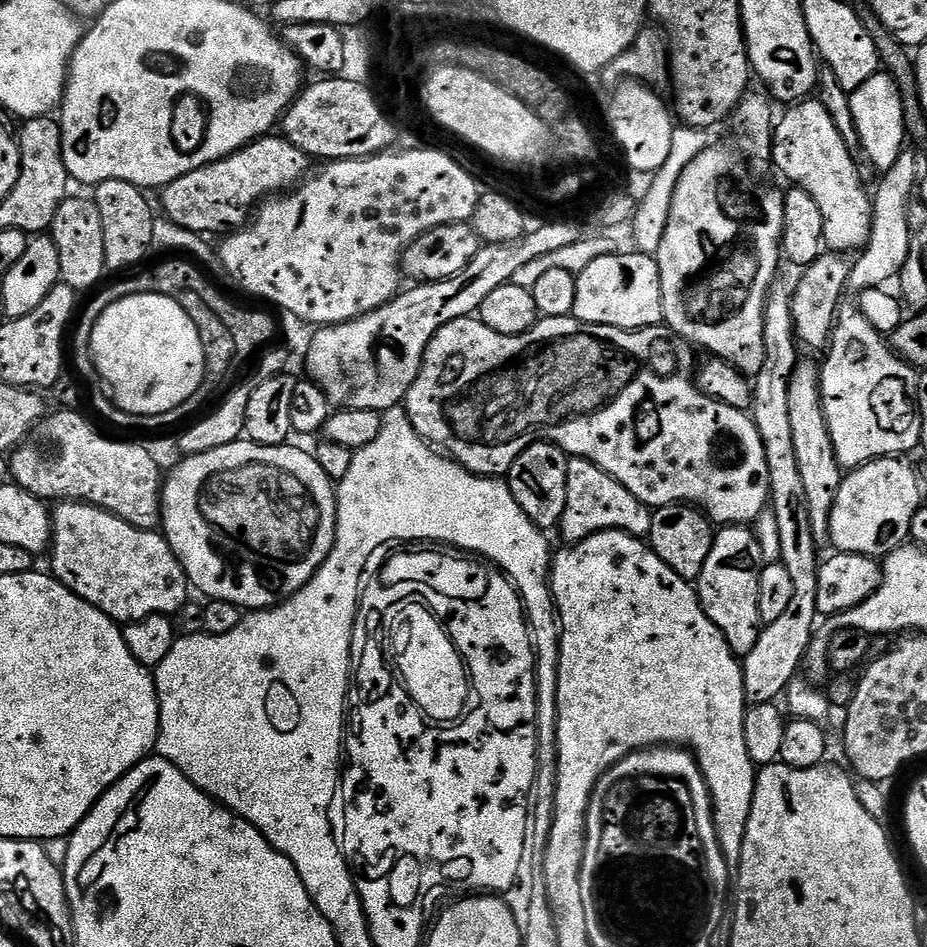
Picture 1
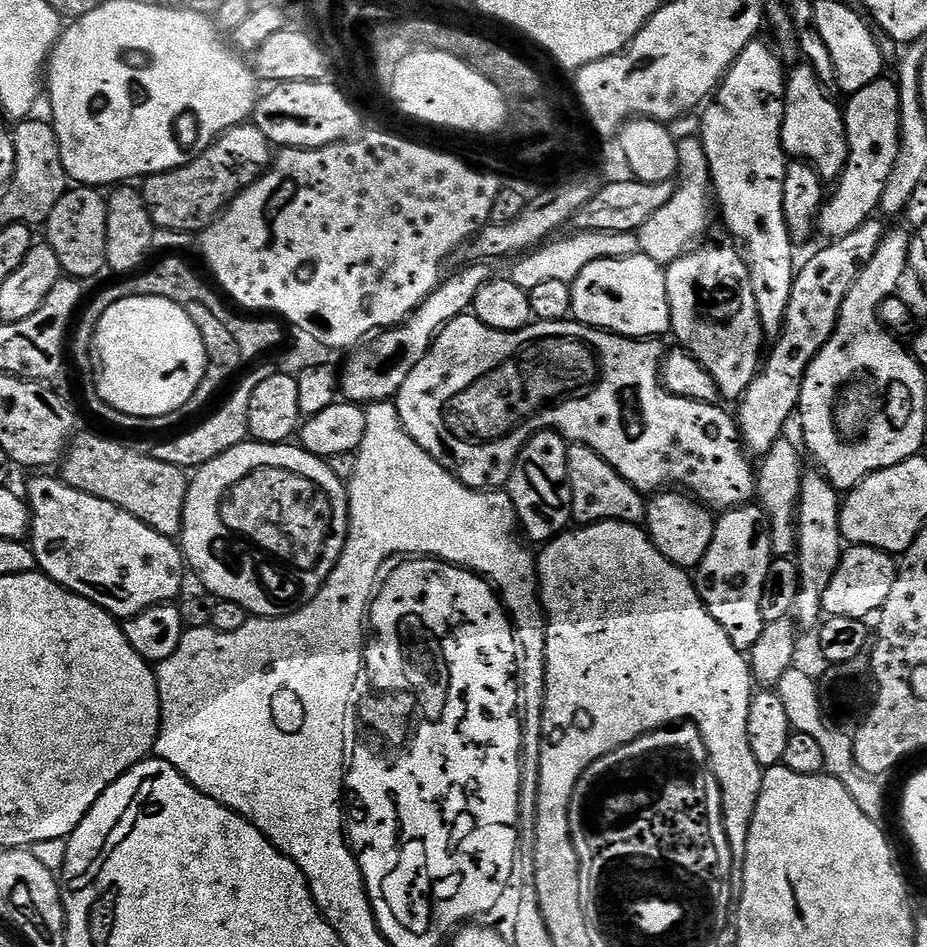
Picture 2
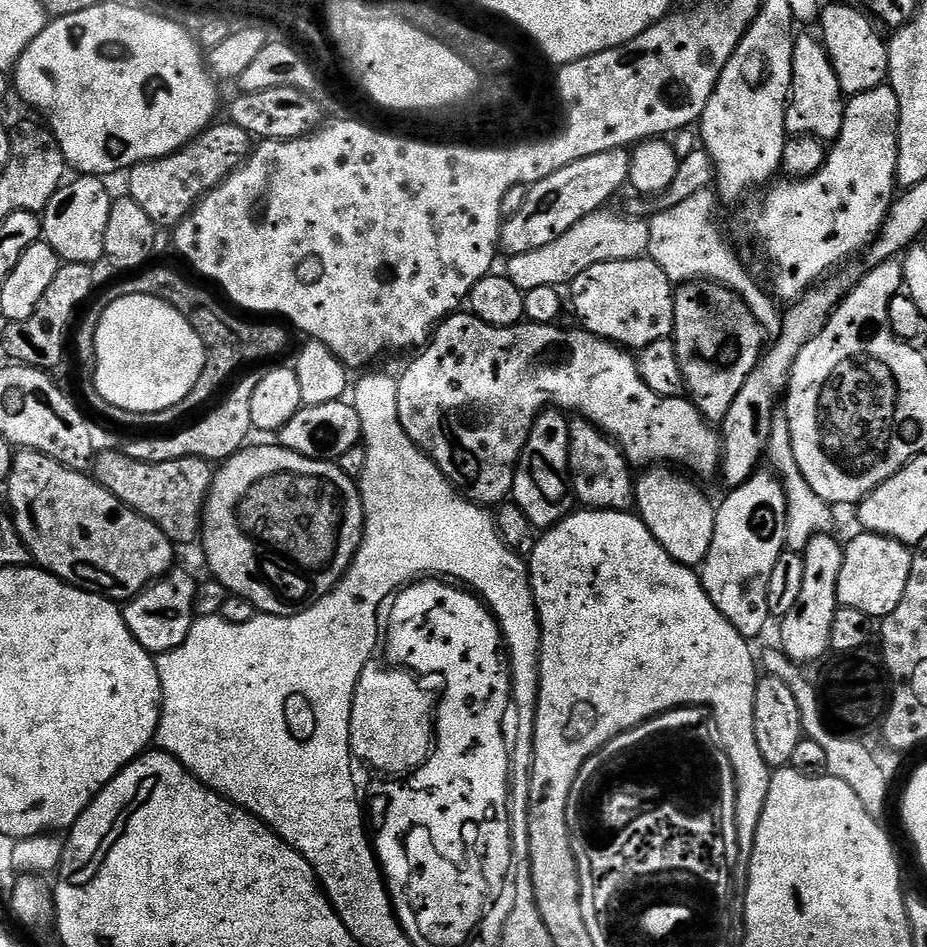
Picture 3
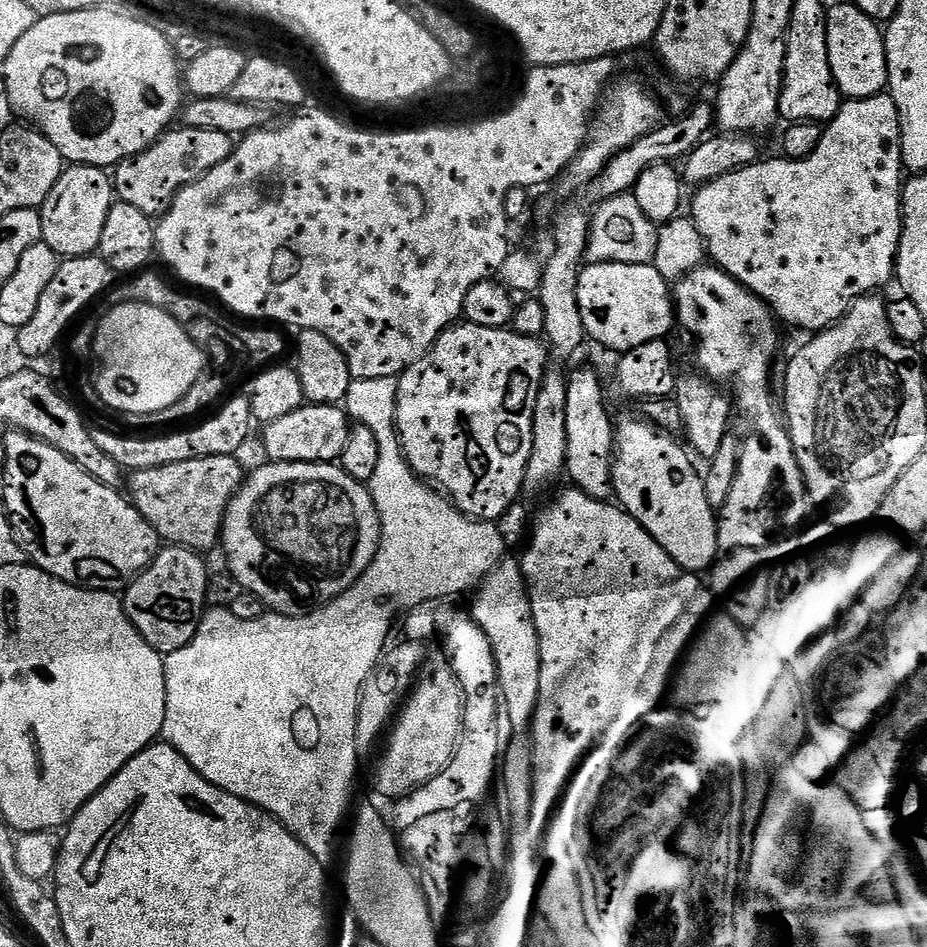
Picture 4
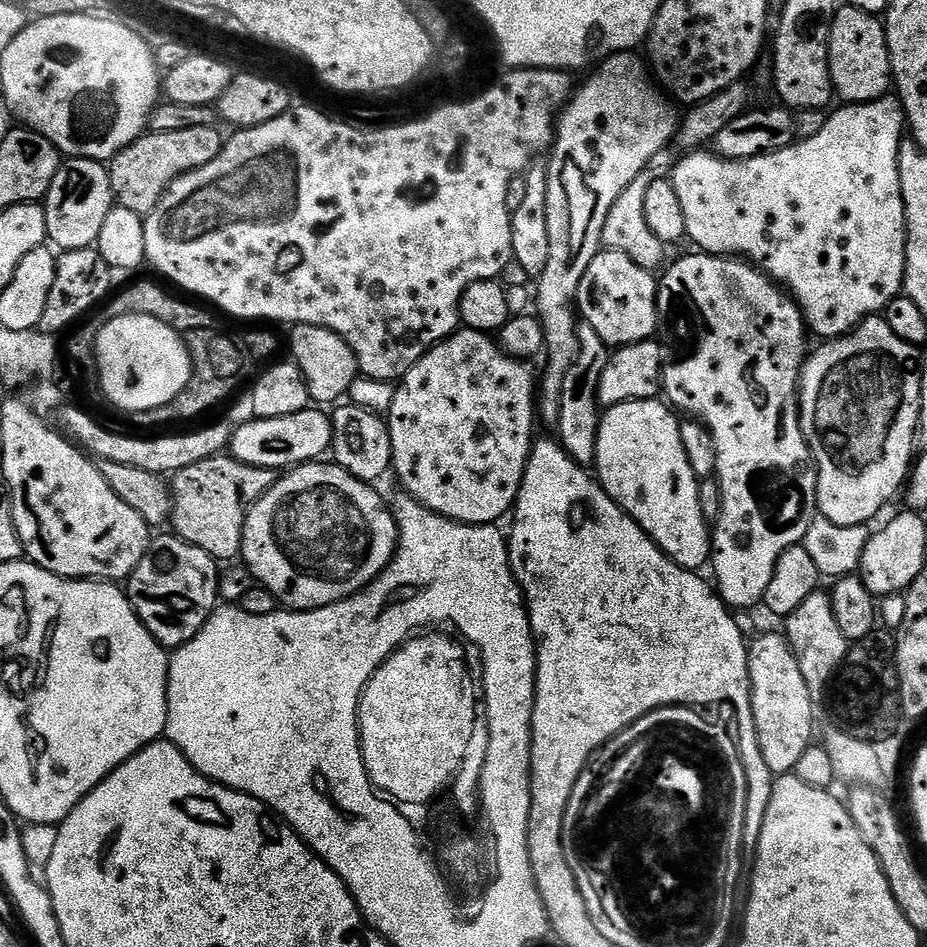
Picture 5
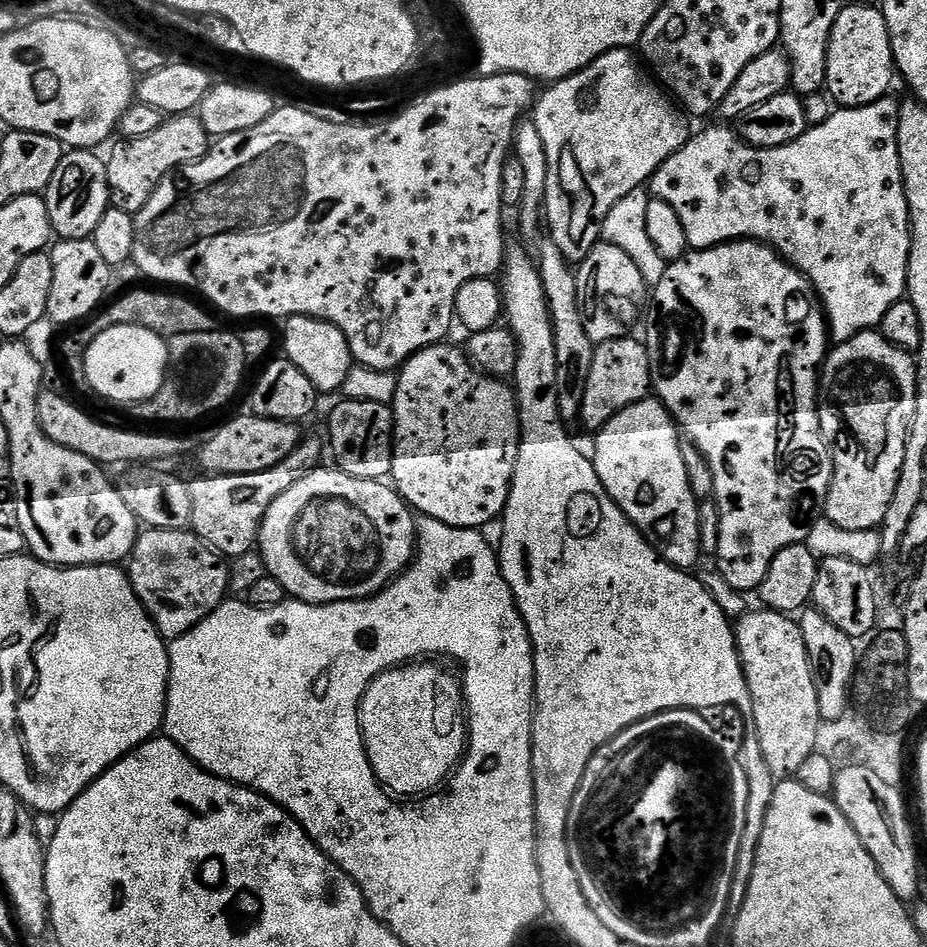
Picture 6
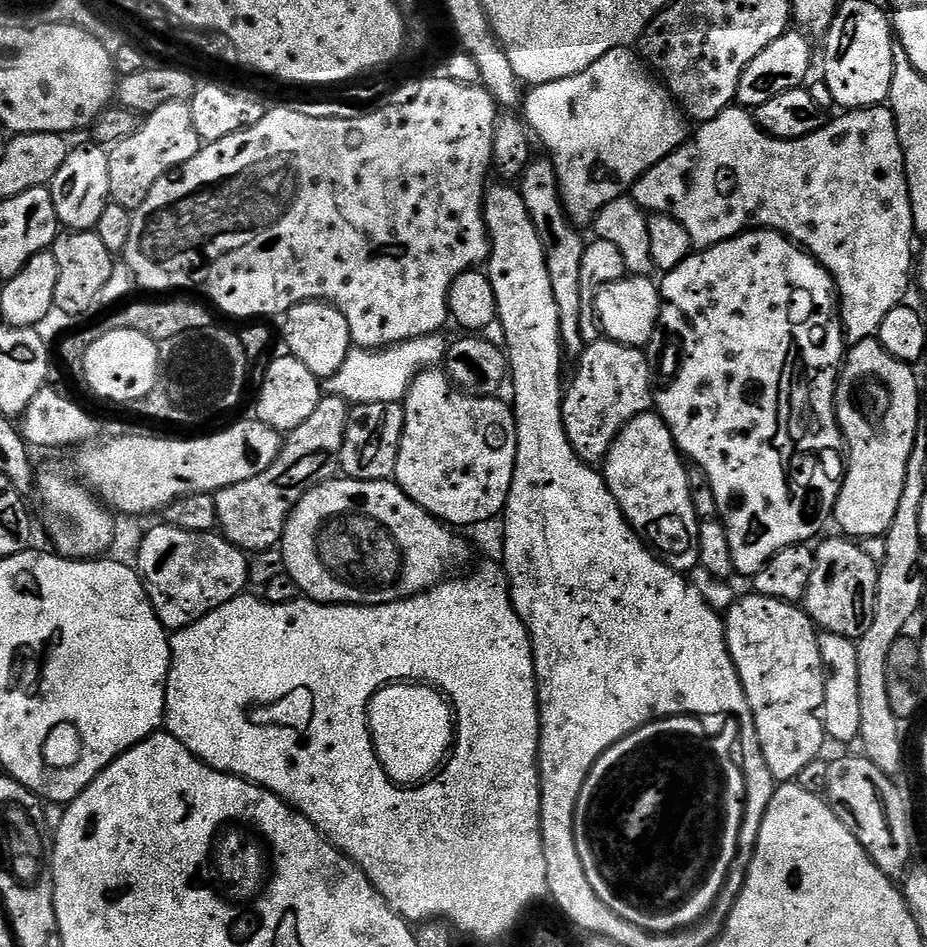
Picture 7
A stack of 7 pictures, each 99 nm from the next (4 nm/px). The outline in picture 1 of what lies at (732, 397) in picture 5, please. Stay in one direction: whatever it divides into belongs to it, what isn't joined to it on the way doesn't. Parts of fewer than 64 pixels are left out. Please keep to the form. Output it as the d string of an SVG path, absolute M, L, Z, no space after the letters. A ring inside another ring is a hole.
M742 524L724 526L713 535L706 566L702 566L700 579L694 584L706 618L718 626L729 650L738 658L748 656L760 637L758 578L764 563L762 546L758 546L758 538L751 527Z

